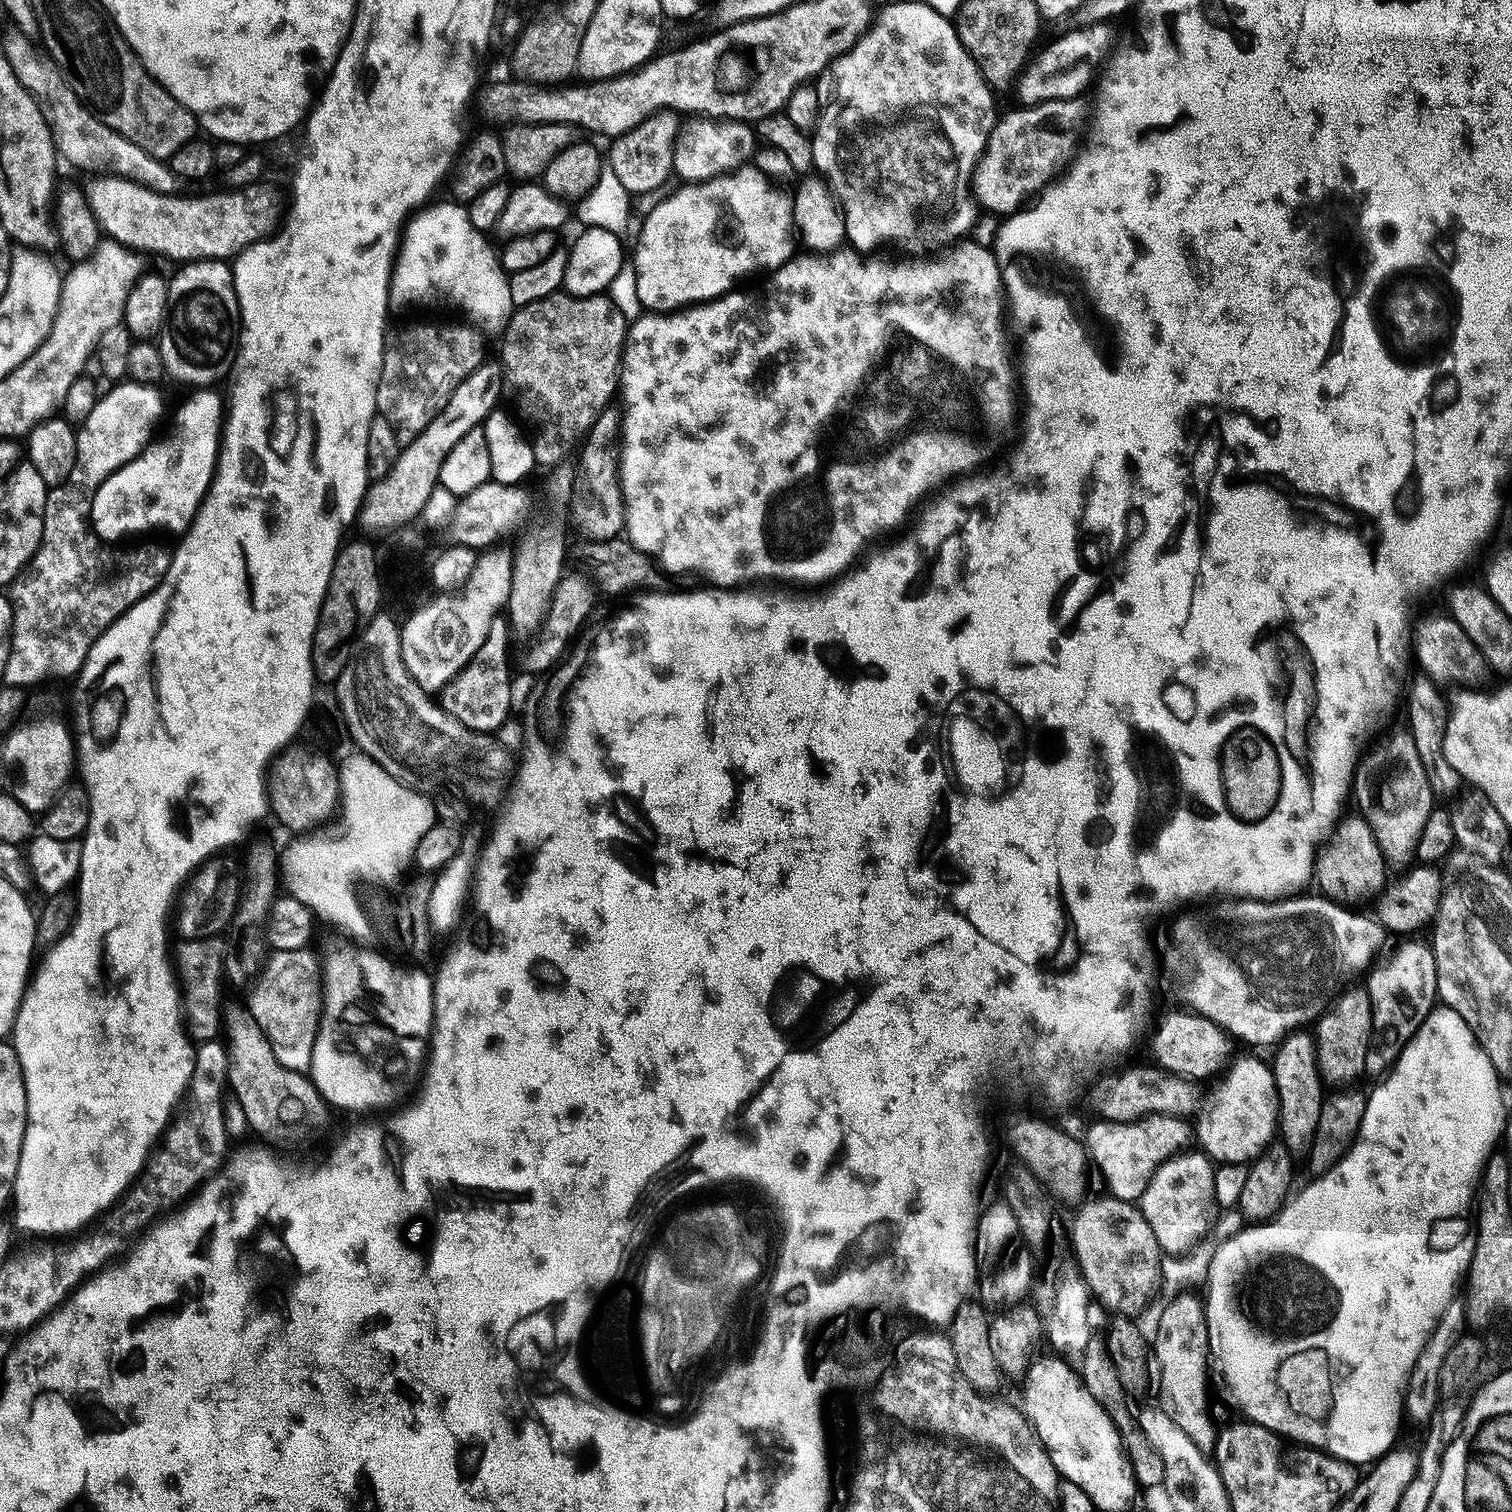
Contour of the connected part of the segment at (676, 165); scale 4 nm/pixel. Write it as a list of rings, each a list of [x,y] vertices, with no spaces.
[[[692,118],[676,138],[672,171],[681,181],[699,182],[726,176],[745,167],[758,148],[758,137],[744,122],[717,122],[711,118]]]

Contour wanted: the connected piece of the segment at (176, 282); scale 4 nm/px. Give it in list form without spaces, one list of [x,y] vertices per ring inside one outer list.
[[[194,260],[181,263],[177,268],[180,269],[173,276],[170,276],[168,280],[168,313],[164,316],[164,325],[161,326],[158,333],[158,343],[160,353],[162,354],[164,370],[169,377],[173,376],[174,379],[182,380],[186,384],[196,384],[192,386],[212,386],[217,383],[212,370],[204,372],[204,370],[198,370],[198,368],[190,368],[188,364],[180,362],[180,358],[176,358],[174,348],[170,348],[172,342],[174,342],[170,328],[182,328],[184,326],[184,320],[186,320],[186,314],[188,314],[188,298],[204,294],[204,288],[216,292],[222,298],[226,310],[230,312],[230,318],[240,318],[236,287],[232,281],[232,269],[223,260]]]

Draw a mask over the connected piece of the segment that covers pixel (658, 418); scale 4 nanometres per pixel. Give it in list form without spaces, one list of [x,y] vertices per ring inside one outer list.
[[[960,242],[960,243],[957,243],[957,244],[956,244],[956,245],[955,245],[955,247],[953,247],[953,248],[952,248],[952,249],[951,249],[951,250],[948,250],[948,251],[945,251],[945,252],[944,252],[944,253],[943,253],[943,255],[941,255],[941,256],[940,256],[940,257],[939,257],[939,258],[928,258],[928,259],[925,259],[925,260],[912,260],[912,261],[909,261],[909,262],[908,262],[908,263],[910,263],[910,264],[882,264],[882,263],[880,263],[880,262],[878,262],[878,261],[876,261],[876,260],[872,260],[872,259],[876,259],[876,258],[868,258],[868,261],[864,261],[864,260],[858,260],[858,259],[856,259],[856,258],[854,258],[854,257],[853,257],[853,256],[852,256],[852,255],[851,255],[851,254],[850,254],[850,253],[848,253],[848,252],[844,252],[844,251],[845,251],[845,250],[837,250],[837,251],[835,251],[835,252],[833,252],[833,253],[831,253],[831,254],[804,254],[804,255],[808,255],[808,256],[804,256],[804,257],[802,257],[802,258],[800,258],[800,259],[798,259],[798,260],[796,260],[796,258],[789,258],[789,259],[788,259],[788,260],[787,260],[787,261],[786,261],[786,262],[785,262],[785,263],[784,263],[784,264],[783,264],[783,265],[782,265],[782,267],[781,267],[781,268],[778,268],[778,269],[775,269],[775,271],[773,271],[773,272],[772,272],[772,273],[771,273],[771,275],[769,275],[769,276],[772,276],[772,277],[770,277],[770,278],[769,278],[769,280],[768,280],[768,281],[766,281],[766,282],[765,282],[765,284],[760,284],[760,285],[758,285],[758,286],[757,286],[757,288],[756,288],[756,289],[754,289],[754,290],[753,290],[753,292],[739,292],[739,290],[733,290],[733,291],[731,291],[731,292],[726,292],[726,293],[724,293],[724,295],[722,295],[722,296],[718,296],[718,297],[716,297],[716,299],[715,299],[715,300],[709,300],[709,301],[707,301],[707,302],[705,302],[705,303],[703,303],[703,304],[698,304],[698,305],[695,305],[695,306],[688,306],[688,307],[685,307],[685,308],[684,308],[684,309],[683,309],[683,310],[673,310],[673,311],[671,311],[671,312],[669,312],[669,313],[667,313],[667,314],[641,314],[641,315],[640,315],[640,316],[639,316],[639,317],[637,317],[637,319],[636,319],[636,320],[633,320],[633,321],[631,321],[631,324],[630,324],[630,327],[629,327],[629,330],[628,330],[628,334],[627,334],[627,336],[625,336],[625,337],[624,337],[624,355],[623,355],[623,357],[622,357],[622,367],[621,367],[621,370],[620,370],[620,379],[619,379],[619,381],[618,381],[618,392],[619,392],[619,395],[620,395],[620,396],[621,396],[621,397],[622,397],[622,396],[623,396],[623,395],[624,395],[624,404],[623,404],[623,403],[622,403],[622,447],[621,447],[621,449],[620,449],[620,489],[621,489],[621,490],[622,490],[622,494],[623,494],[623,495],[624,495],[624,532],[625,532],[625,533],[626,533],[626,539],[627,539],[627,540],[628,540],[628,541],[629,541],[629,542],[630,542],[630,543],[631,543],[631,544],[633,544],[633,545],[634,545],[634,546],[635,546],[635,548],[637,548],[637,549],[638,549],[638,550],[642,550],[642,551],[643,551],[643,552],[644,552],[644,553],[646,553],[646,555],[647,555],[647,556],[651,556],[651,557],[652,557],[652,559],[653,559],[653,561],[656,561],[656,562],[658,562],[658,564],[659,564],[659,567],[660,567],[660,568],[661,568],[661,569],[663,569],[663,571],[664,571],[664,572],[665,572],[665,573],[668,573],[668,574],[671,574],[671,572],[697,572],[697,574],[698,574],[698,575],[700,575],[700,576],[705,576],[705,578],[706,578],[706,579],[708,579],[708,580],[713,580],[713,582],[714,582],[714,583],[716,583],[716,584],[713,584],[713,585],[716,585],[716,586],[719,586],[719,587],[720,587],[720,588],[721,588],[721,589],[724,589],[724,590],[732,590],[732,589],[735,589],[735,588],[736,588],[736,587],[737,587],[737,586],[748,586],[748,585],[751,585],[751,584],[748,584],[748,583],[750,583],[750,582],[751,582],[751,580],[801,580],[801,582],[802,582],[802,583],[804,583],[804,584],[812,584],[812,583],[814,583],[814,582],[815,582],[815,580],[828,580],[828,579],[829,579],[829,580],[828,580],[828,581],[831,581],[831,580],[832,580],[832,579],[833,579],[833,578],[836,578],[836,577],[839,577],[839,576],[840,576],[840,575],[841,575],[841,574],[844,574],[844,573],[847,573],[847,572],[848,572],[848,571],[849,571],[849,569],[851,569],[851,568],[852,568],[852,567],[853,567],[853,565],[855,565],[855,564],[856,564],[856,563],[857,563],[857,560],[856,560],[856,555],[858,555],[858,554],[859,554],[859,552],[860,552],[860,551],[862,551],[862,550],[863,550],[863,548],[864,548],[864,547],[866,547],[866,546],[867,546],[867,544],[868,544],[868,543],[870,543],[870,542],[871,542],[871,540],[876,540],[876,539],[878,539],[878,538],[879,538],[879,536],[880,536],[880,535],[882,535],[882,534],[883,534],[883,532],[892,532],[892,531],[894,531],[894,530],[895,530],[895,528],[896,528],[896,527],[898,527],[898,526],[899,526],[899,524],[900,524],[900,523],[902,523],[902,522],[903,522],[903,520],[904,520],[904,519],[906,519],[906,518],[907,518],[907,516],[908,516],[908,515],[910,515],[910,514],[911,514],[911,512],[912,512],[912,507],[914,507],[914,506],[915,506],[915,504],[916,504],[916,503],[918,503],[918,502],[919,502],[919,500],[920,500],[920,499],[922,499],[922,498],[923,498],[923,496],[924,496],[924,495],[926,495],[926,494],[927,494],[927,492],[932,492],[932,491],[933,491],[933,492],[932,492],[932,493],[935,493],[935,492],[936,492],[936,491],[937,491],[937,490],[940,490],[940,489],[943,489],[943,488],[944,488],[944,487],[945,487],[945,485],[947,485],[947,484],[948,484],[948,483],[949,483],[949,482],[952,482],[952,481],[955,481],[955,480],[956,480],[956,479],[957,479],[957,478],[964,478],[964,477],[967,477],[967,476],[968,476],[968,475],[969,475],[969,474],[972,474],[972,473],[975,473],[975,472],[976,472],[976,471],[977,471],[977,470],[980,470],[980,469],[983,469],[983,468],[980,468],[980,467],[982,467],[982,466],[983,466],[983,464],[988,464],[988,463],[990,463],[990,462],[991,462],[991,460],[992,460],[992,459],[994,459],[994,458],[995,458],[995,456],[996,456],[996,455],[998,455],[998,454],[999,454],[999,452],[1000,452],[1000,451],[1002,451],[1002,450],[1003,450],[1003,448],[1004,448],[1004,447],[1006,447],[1006,446],[1007,446],[1007,444],[1008,444],[1008,443],[1010,443],[1010,444],[1009,444],[1009,445],[1011,445],[1011,444],[1012,444],[1012,443],[1013,443],[1013,441],[1015,441],[1015,440],[1016,440],[1016,439],[1017,439],[1017,436],[1018,436],[1018,408],[1017,408],[1017,412],[1016,412],[1016,396],[1015,396],[1015,394],[1014,394],[1014,393],[1012,393],[1012,356],[1011,356],[1011,354],[1010,354],[1010,353],[1008,353],[1008,332],[1007,332],[1007,330],[1006,330],[1006,329],[1004,329],[1004,316],[1005,316],[1005,320],[1006,320],[1006,297],[1005,297],[1005,295],[1004,295],[1004,281],[1003,281],[1003,280],[1001,280],[1001,279],[1000,279],[1000,264],[999,264],[999,263],[998,263],[998,261],[997,261],[997,260],[996,260],[996,253],[995,253],[995,251],[993,251],[993,249],[992,249],[992,248],[991,248],[991,247],[988,247],[988,248],[983,248],[983,246],[982,246],[982,245],[980,245],[980,244],[968,244],[968,243],[969,243],[969,242]]]

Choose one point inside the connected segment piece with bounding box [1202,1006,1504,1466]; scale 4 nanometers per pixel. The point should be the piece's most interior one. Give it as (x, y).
(1318, 1316)

